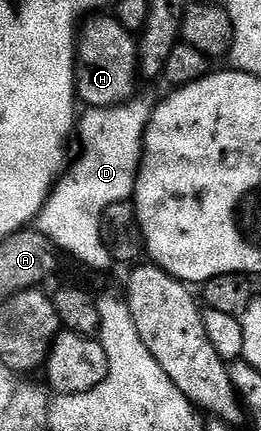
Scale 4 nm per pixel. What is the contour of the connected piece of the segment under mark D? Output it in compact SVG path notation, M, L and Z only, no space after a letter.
M140 95L115 107L83 110L76 127L77 138L82 138L82 152L55 183L36 220L36 230L44 233L55 249L67 251L76 262L98 273L111 270L106 266L108 249L102 240L104 209L133 196L153 107L154 101Z

